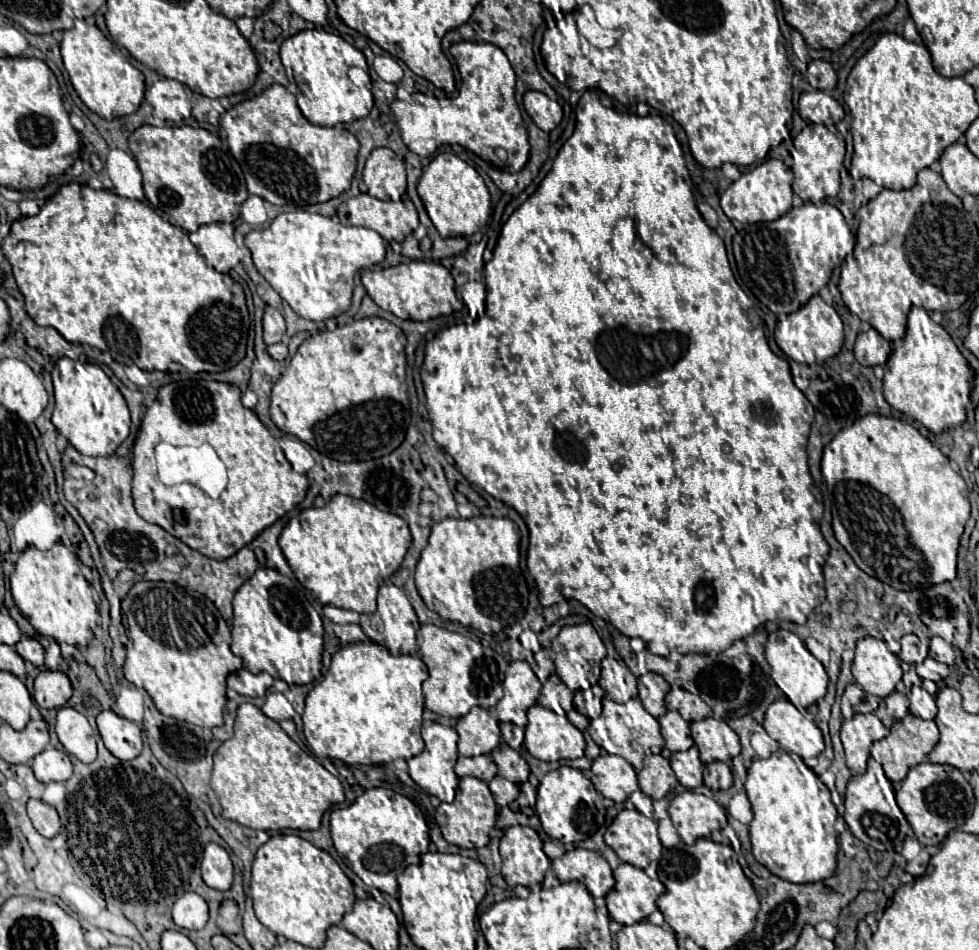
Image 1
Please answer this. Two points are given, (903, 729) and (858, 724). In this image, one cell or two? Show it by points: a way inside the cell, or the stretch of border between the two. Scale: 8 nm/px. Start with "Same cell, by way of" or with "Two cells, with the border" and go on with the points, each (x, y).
Two cells, with the border (870, 756), (870, 750), (872, 748), (872, 745), (875, 742), (883, 739), (883, 737), (889, 735), (890, 728)

